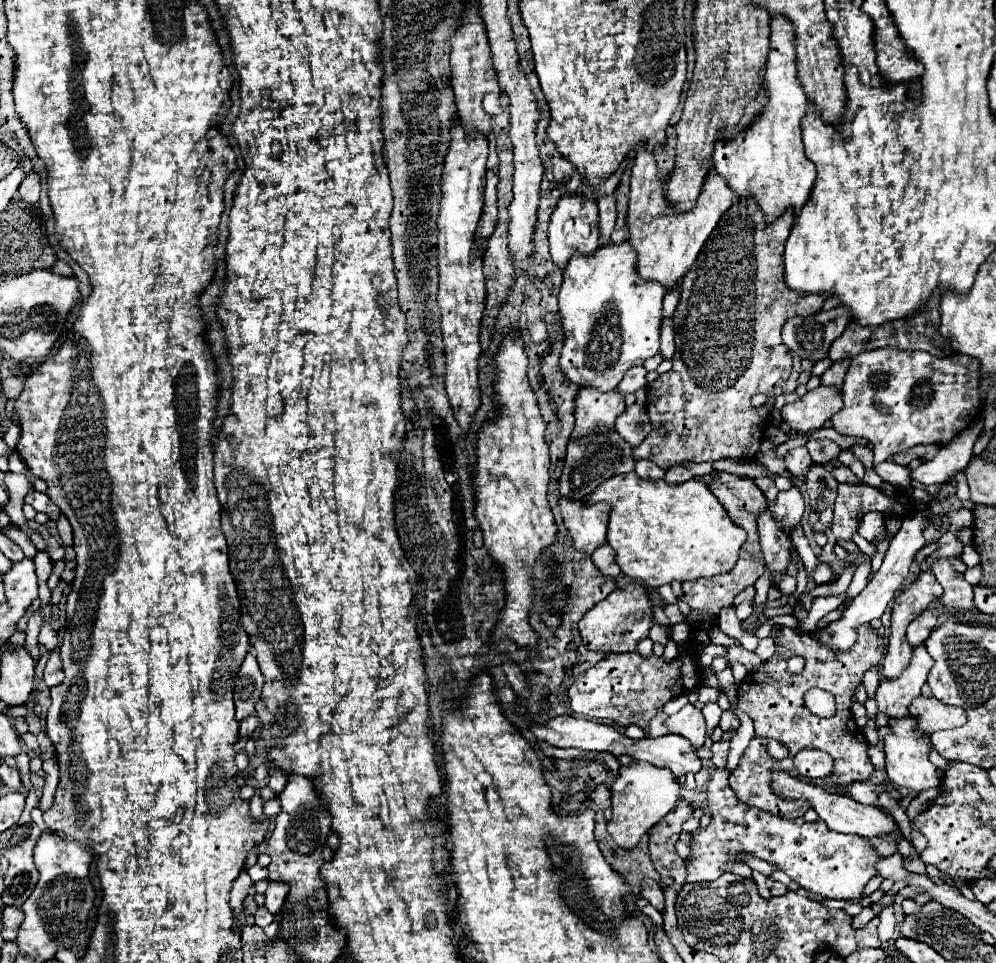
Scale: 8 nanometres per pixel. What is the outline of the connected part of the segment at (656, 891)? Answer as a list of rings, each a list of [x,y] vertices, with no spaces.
[[[652,878],[642,880],[640,898],[646,898],[656,910],[662,912],[662,908],[664,908],[664,892],[660,892],[660,886],[658,886],[656,880],[652,880]]]

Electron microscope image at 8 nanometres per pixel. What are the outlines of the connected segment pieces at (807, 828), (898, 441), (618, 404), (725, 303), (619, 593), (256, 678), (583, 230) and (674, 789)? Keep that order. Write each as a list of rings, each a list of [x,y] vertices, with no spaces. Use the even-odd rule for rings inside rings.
[[[714,770],[712,778],[708,782],[708,808],[710,814],[714,816],[712,824],[706,828],[698,828],[692,832],[692,844],[690,844],[690,856],[686,858],[686,868],[688,868],[688,880],[686,882],[710,882],[716,880],[724,874],[726,864],[734,862],[744,862],[744,856],[756,856],[760,860],[766,860],[780,870],[784,870],[800,888],[820,894],[824,898],[834,898],[834,900],[850,900],[850,902],[860,902],[864,896],[866,884],[876,876],[876,864],[880,860],[876,848],[864,840],[862,836],[848,836],[848,834],[838,834],[832,832],[824,820],[816,818],[814,822],[792,822],[786,818],[776,818],[766,812],[760,812],[758,808],[748,808],[746,804],[740,804],[736,800],[736,794],[728,786],[728,770]]]
[[[880,348],[860,352],[846,372],[844,408],[832,416],[834,430],[864,438],[874,446],[873,466],[892,454],[918,446],[946,446],[980,414],[980,362],[966,354],[936,358],[920,350]]]
[[[592,386],[580,388],[576,398],[576,428],[572,432],[572,438],[602,432],[614,426],[624,408],[626,406],[622,392],[600,392]]]
[[[738,198],[722,216],[716,230],[710,234],[710,240],[704,244],[696,262],[682,280],[682,296],[674,312],[674,368],[648,386],[646,410],[654,428],[644,442],[634,448],[634,460],[648,458],[666,470],[686,460],[712,464],[720,458],[732,458],[748,462],[758,454],[776,396],[794,392],[802,372],[800,356],[780,338],[782,324],[792,316],[810,316],[820,312],[828,300],[826,294],[794,292],[784,282],[784,244],[792,224],[792,210],[786,210],[772,224],[766,224],[758,202],[750,198]],[[758,392],[768,396],[762,408],[754,408],[750,404],[750,398]]]
[[[634,582],[634,584],[616,588],[614,592],[610,592],[606,600],[598,602],[590,612],[584,614],[578,628],[582,634],[584,646],[588,650],[598,650],[598,652],[606,652],[606,654],[610,654],[610,652],[624,654],[624,652],[636,650],[636,644],[648,636],[652,624],[654,624],[654,614],[652,614],[648,590],[644,584]]]
[[[248,654],[234,682],[234,704],[236,704],[238,722],[254,714],[254,706],[262,696],[262,686],[264,686],[264,676],[258,668],[258,662],[252,654]]]
[[[566,194],[560,198],[556,210],[552,212],[550,228],[550,254],[552,260],[564,268],[572,254],[592,254],[600,246],[600,232],[598,232],[598,206],[596,200],[588,200],[578,194]]]
[[[632,762],[620,766],[616,780],[610,786],[612,794],[612,818],[608,822],[608,832],[620,848],[636,848],[640,838],[658,824],[678,802],[680,786],[666,768],[656,768],[648,762]]]

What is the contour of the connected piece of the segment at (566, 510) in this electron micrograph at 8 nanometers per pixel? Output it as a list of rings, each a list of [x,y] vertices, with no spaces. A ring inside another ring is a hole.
[[[560,498],[560,510],[578,550],[592,554],[598,546],[606,542],[606,526],[612,510],[608,504],[596,502],[590,506],[584,500]]]

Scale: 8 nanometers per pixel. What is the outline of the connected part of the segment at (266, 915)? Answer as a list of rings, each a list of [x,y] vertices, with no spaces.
[[[258,906],[256,912],[254,912],[254,920],[256,920],[256,926],[264,928],[264,926],[268,926],[274,920],[274,914],[270,914],[266,906]]]

